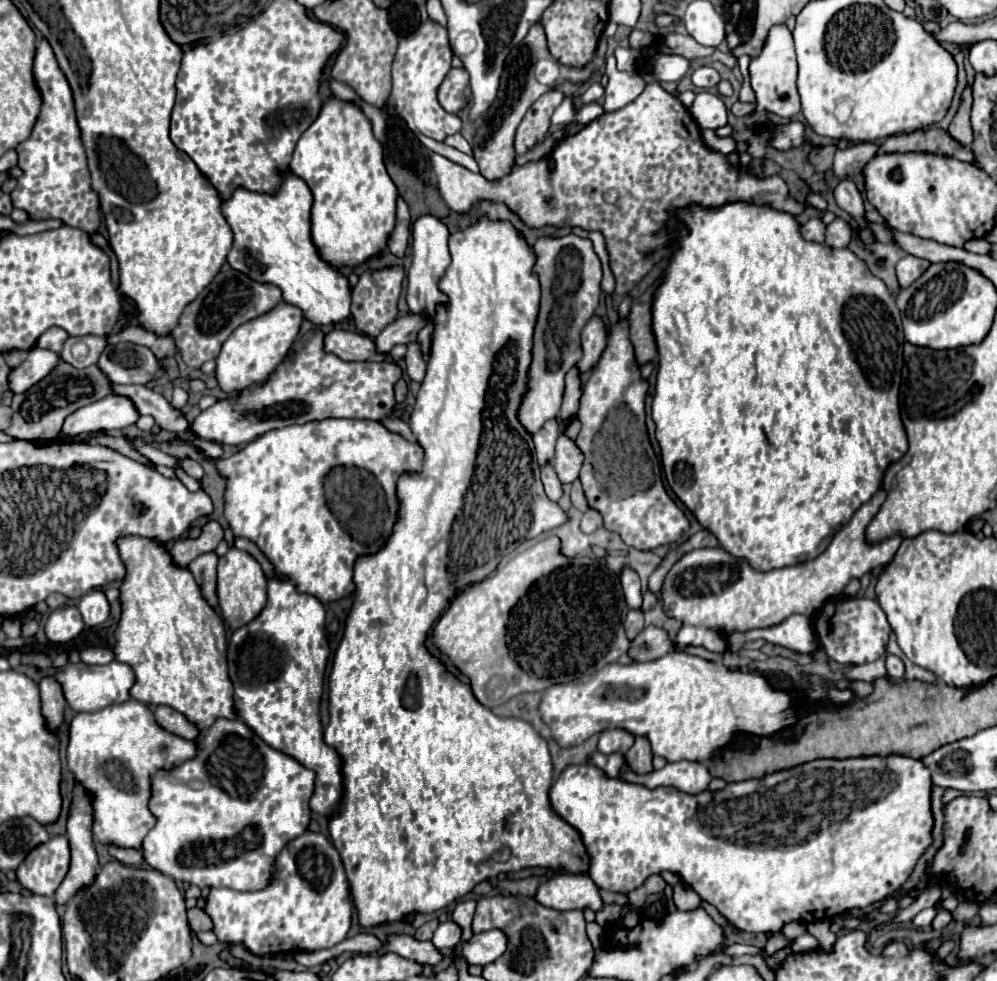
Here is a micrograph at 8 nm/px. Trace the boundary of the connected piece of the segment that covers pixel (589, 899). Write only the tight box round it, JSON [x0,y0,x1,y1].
[535,874,603,910]

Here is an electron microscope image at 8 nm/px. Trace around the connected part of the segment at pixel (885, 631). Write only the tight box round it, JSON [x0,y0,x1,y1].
[813,598,891,664]

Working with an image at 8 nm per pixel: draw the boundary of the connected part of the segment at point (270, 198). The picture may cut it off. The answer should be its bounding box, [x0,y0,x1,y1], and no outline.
[221,170,351,324]

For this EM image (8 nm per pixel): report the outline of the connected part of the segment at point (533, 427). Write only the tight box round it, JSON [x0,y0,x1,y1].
[519,234,601,432]

